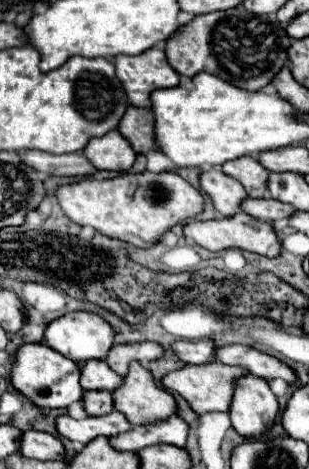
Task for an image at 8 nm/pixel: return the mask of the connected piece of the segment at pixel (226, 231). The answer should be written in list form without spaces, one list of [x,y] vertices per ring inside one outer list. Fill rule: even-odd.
[[[243,211],[235,213],[235,217],[223,217],[223,219],[211,219],[211,221],[189,221],[183,225],[183,235],[185,235],[187,243],[201,245],[207,251],[221,251],[221,249],[237,247],[237,249],[259,253],[259,255],[275,257],[275,255],[279,255],[279,247],[281,247],[271,223],[253,219],[251,215],[247,215]]]

